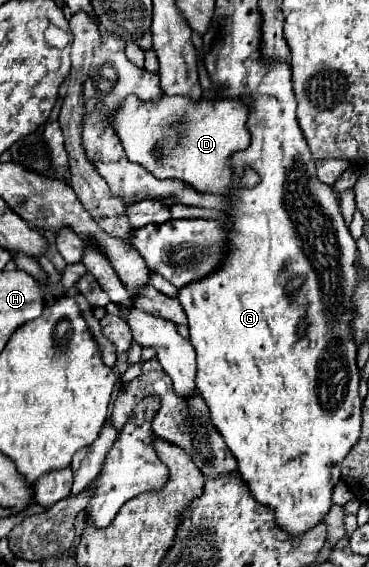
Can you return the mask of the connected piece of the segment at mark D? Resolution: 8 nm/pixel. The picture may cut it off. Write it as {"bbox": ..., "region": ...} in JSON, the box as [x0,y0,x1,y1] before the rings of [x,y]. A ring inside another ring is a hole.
{"bbox":[113,96,249,194],"region":[[[129,96],[119,110],[113,116],[115,120],[115,132],[121,138],[121,144],[127,152],[127,158],[131,162],[137,162],[141,166],[145,166],[155,178],[177,178],[187,182],[189,186],[193,186],[199,192],[211,192],[211,194],[225,194],[227,188],[231,186],[233,174],[229,168],[229,156],[233,152],[245,150],[249,146],[249,132],[247,132],[247,110],[241,102],[233,102],[233,100],[207,100],[201,98],[199,102],[187,100],[183,96],[163,96],[159,102],[141,102],[135,96]],[[159,144],[163,148],[163,156],[161,160],[157,160],[151,154],[151,148]]]}

